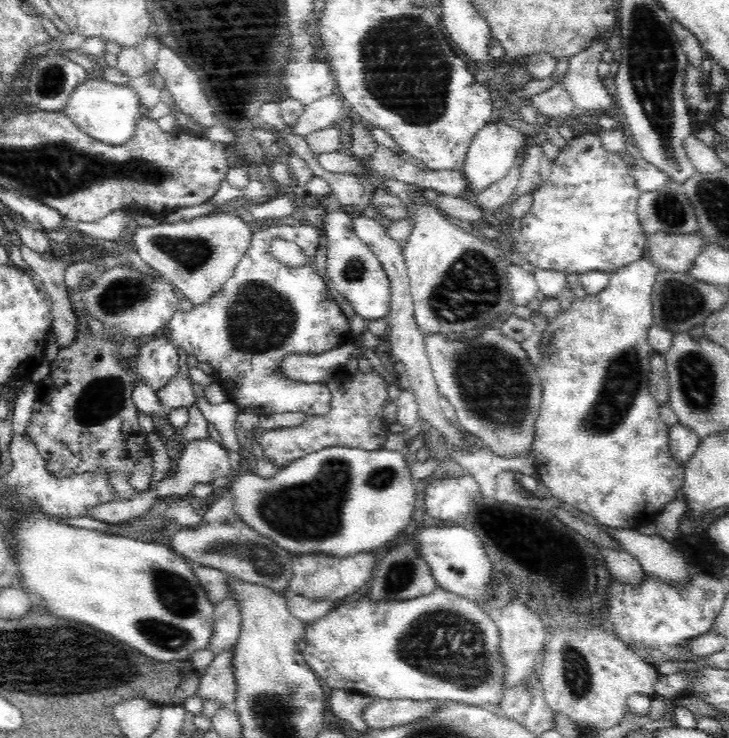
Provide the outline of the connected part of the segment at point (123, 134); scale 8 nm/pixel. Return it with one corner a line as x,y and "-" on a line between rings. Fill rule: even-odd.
88,78
72,91
62,111
88,136
104,144
122,145
132,138
137,122
143,116
140,105
138,96
128,85

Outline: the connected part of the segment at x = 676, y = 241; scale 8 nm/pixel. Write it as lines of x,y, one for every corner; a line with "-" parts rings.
655,232
648,235
646,253
662,270
686,273
704,248
704,240
695,233
667,234

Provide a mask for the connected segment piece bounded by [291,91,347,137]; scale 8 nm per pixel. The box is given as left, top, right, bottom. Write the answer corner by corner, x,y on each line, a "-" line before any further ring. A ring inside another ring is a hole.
335,91
320,100
304,105
304,112
299,116
292,127
293,134
308,136
326,128
337,119
346,116
346,108
339,92

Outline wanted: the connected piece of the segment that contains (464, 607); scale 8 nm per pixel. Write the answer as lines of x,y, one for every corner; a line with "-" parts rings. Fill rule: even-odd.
436,587
430,594
409,599
386,599
385,601
372,601
370,597
360,597
357,600
343,602
342,605
328,612
326,616
307,623
305,626
306,650
302,653
304,661
308,663
312,673
322,678
332,689
344,689
351,692
362,693
378,699
412,699
422,701
435,699
438,701
453,701
474,707
484,707
493,710
503,702
505,694
505,677
507,674
504,658
500,651
500,629
496,623
494,612
483,608
476,601
468,600
452,592

